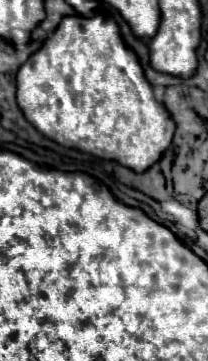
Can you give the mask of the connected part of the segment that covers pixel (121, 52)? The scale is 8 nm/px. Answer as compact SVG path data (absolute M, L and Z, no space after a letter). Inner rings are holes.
M65 16L57 30L43 42L43 46L29 56L29 60L17 72L17 104L25 118L47 138L61 146L75 148L97 158L115 160L135 172L145 172L153 166L161 154L171 146L175 134L175 122L161 102L155 100L153 88L147 82L143 68L131 48L125 46L119 26L111 16ZM113 56L123 56L123 72L115 64ZM127 72L139 72L139 82L143 82L143 94Z

